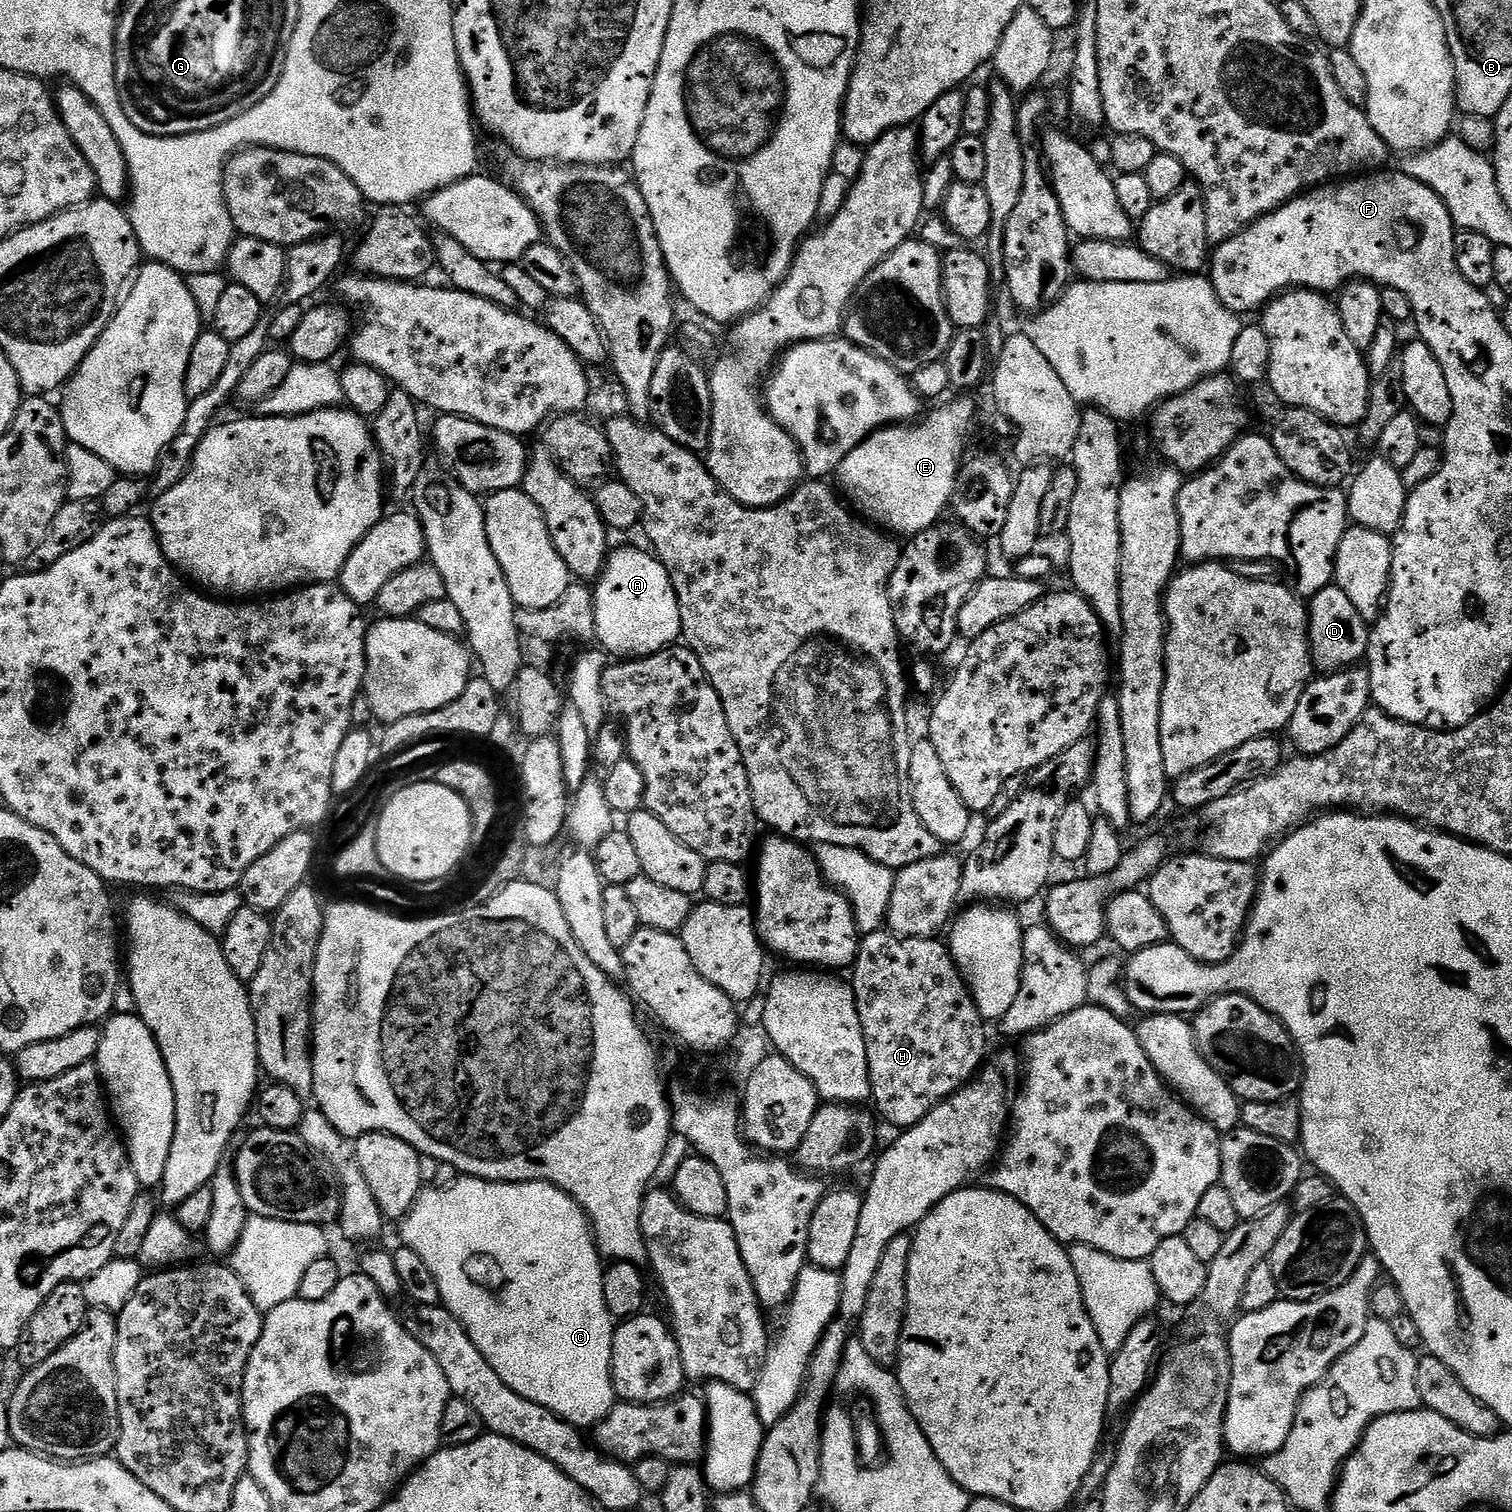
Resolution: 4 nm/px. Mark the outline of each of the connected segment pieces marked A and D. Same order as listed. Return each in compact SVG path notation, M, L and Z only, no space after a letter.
M620 548L609 555L608 560L604 564L604 570L600 573L594 584L595 606L596 606L596 640L599 647L607 652L612 658L639 658L642 656L653 656L655 652L662 651L663 648L675 645L681 639L680 631L680 611L678 610L678 598L674 594L674 586L670 582L668 572L662 566L662 562L656 559L651 551L643 552L640 548Z
M1329 586L1311 597L1308 609L1308 645L1312 651L1312 667L1317 673L1342 672L1359 665L1368 655L1369 621L1358 614L1358 609L1341 588Z

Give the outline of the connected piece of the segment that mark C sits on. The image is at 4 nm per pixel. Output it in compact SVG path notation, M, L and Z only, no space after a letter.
M460 1178L457 1184L449 1188L429 1187L421 1191L420 1197L414 1202L414 1206L403 1217L400 1228L400 1236L403 1247L414 1250L426 1266L430 1266L430 1274L434 1274L434 1282L438 1282L438 1294L440 1304L462 1322L466 1334L482 1350L482 1358L494 1366L498 1378L514 1390L514 1394L522 1394L522 1398L538 1402L538 1406L546 1406L558 1418L570 1422L581 1430L595 1429L600 1421L605 1420L614 1405L617 1403L616 1388L612 1384L612 1339L616 1333L614 1317L606 1306L606 1294L602 1294L602 1278L605 1265L596 1246L596 1238L592 1234L592 1225L588 1223L588 1215L570 1198L562 1189L541 1180L526 1182L525 1184L502 1184L495 1180L478 1180L475 1178Z

